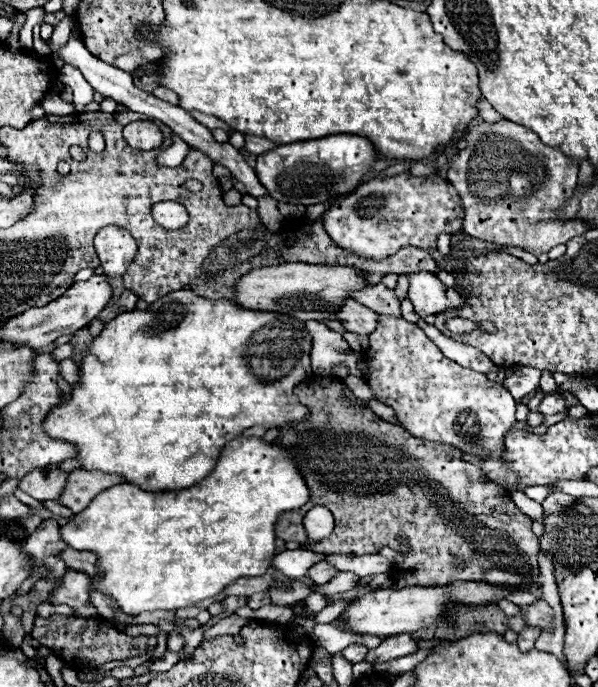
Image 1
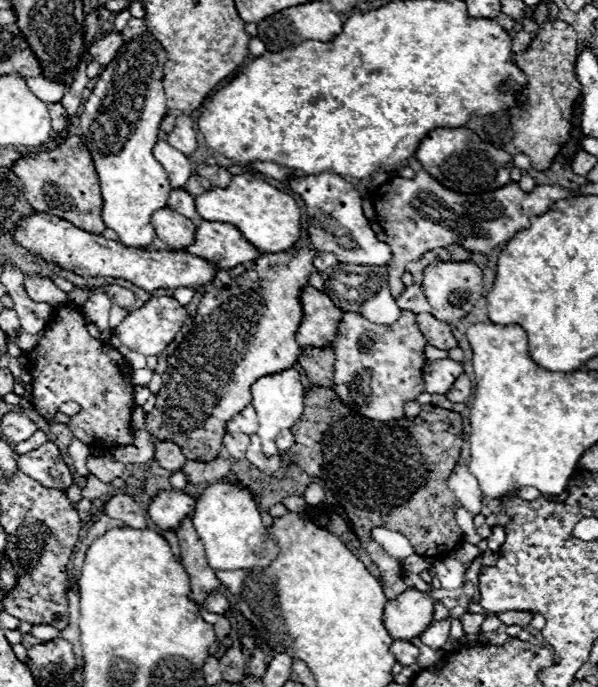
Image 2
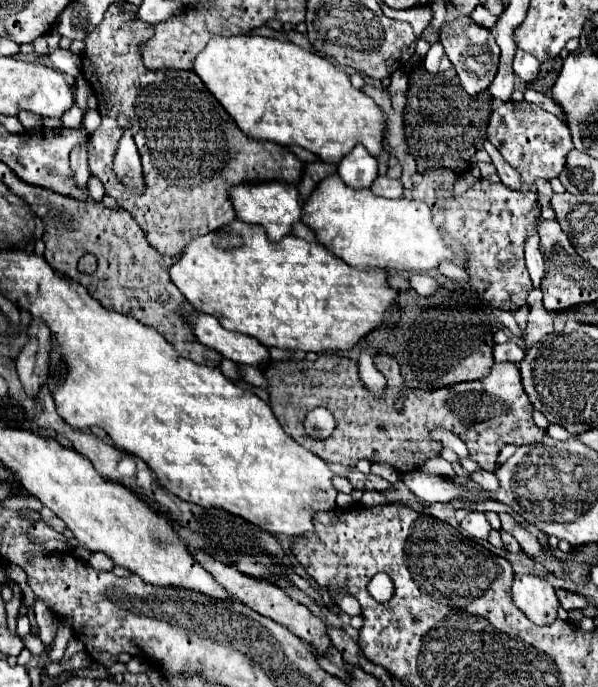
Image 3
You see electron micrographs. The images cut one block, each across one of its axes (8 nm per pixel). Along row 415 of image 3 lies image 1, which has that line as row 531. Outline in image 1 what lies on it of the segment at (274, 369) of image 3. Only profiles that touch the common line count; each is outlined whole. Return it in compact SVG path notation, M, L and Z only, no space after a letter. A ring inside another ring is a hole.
M310 376L294 388L294 394L310 410L310 418L306 422L298 422L296 426L278 426L280 434L274 442L290 452L300 476L304 476L306 486L310 488L310 500L302 508L288 510L278 516L274 528L278 538L304 544L306 532L302 518L312 506L320 504L334 514L336 526L328 538L314 542L312 552L342 556L374 554L374 550L380 550L382 546L398 550L400 544L396 542L396 536L408 538L408 546L414 552L406 554L406 562L394 564L398 574L394 588L444 586L456 580L488 582L522 590L542 588L538 568L540 542L538 536L530 530L530 518L516 508L508 492L488 484L480 476L480 468L476 468L476 464L462 460L456 448L448 448L448 444L428 444L426 440L416 440L400 426L380 420L364 404L364 400L356 398L344 386L344 382L334 376ZM458 560L470 564L458 568L454 566Z

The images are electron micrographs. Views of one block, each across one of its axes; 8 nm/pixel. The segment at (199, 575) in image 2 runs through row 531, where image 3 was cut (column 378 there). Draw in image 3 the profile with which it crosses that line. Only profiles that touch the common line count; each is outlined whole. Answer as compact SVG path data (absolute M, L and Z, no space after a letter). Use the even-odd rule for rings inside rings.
M378 176L370 188L376 196L384 196L384 198L402 198L404 186L398 178L390 178L390 176Z

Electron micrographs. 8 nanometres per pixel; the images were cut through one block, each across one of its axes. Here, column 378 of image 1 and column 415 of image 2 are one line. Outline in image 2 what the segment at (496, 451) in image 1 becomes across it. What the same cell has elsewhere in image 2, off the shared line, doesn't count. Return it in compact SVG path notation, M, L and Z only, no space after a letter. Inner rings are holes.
M402 310L400 320L394 322L392 326L382 326L382 324L372 324L360 314L344 312L344 318L340 322L338 336L334 340L334 392L342 400L344 406L350 410L358 412L360 416L366 416L370 420L378 422L390 422L390 420L400 420L404 418L404 404L410 400L416 400L424 392L424 378L422 370L428 364L428 358L424 354L426 348L426 338L422 332L416 328L416 314Z

